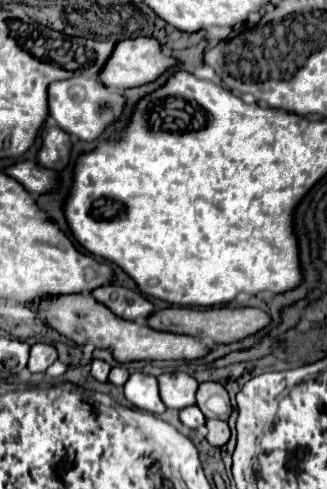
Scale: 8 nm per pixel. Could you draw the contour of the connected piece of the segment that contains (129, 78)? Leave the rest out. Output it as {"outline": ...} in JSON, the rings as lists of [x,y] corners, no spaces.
{"outline":[[[138,36],[132,40],[122,40],[116,44],[114,52],[112,52],[112,60],[108,60],[108,64],[104,66],[104,72],[100,72],[100,80],[104,82],[104,86],[108,88],[116,88],[116,90],[128,90],[128,88],[136,88],[136,86],[144,86],[148,82],[158,80],[166,70],[178,66],[180,62],[174,56],[166,56],[162,52],[162,46],[156,38],[148,38],[148,36]]]}

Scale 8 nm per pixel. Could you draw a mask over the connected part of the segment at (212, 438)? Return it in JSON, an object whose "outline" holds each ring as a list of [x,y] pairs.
{"outline":[[[208,420],[206,422],[206,428],[208,428],[208,434],[206,434],[206,440],[212,444],[212,446],[224,446],[228,440],[230,440],[230,428],[226,422],[222,420]]]}

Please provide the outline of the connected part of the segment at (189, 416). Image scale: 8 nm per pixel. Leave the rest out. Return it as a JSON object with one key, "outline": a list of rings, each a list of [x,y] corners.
{"outline":[[[188,406],[188,408],[180,410],[180,420],[182,420],[182,424],[186,424],[188,428],[198,428],[198,426],[202,426],[202,424],[206,422],[206,418],[204,418],[204,414],[200,412],[198,406]]]}

